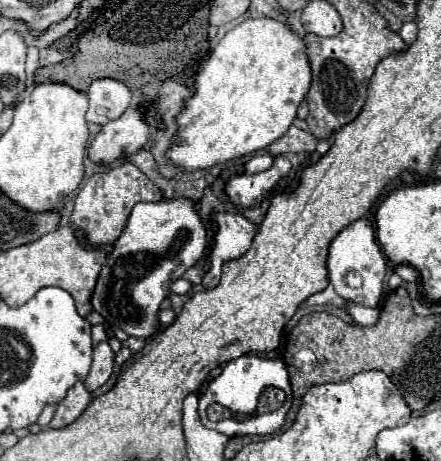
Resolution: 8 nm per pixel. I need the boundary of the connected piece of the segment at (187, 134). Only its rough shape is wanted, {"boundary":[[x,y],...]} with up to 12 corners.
{"boundary":[[272,17],[220,39],[166,153],[194,171],[296,119],[306,43]]}

